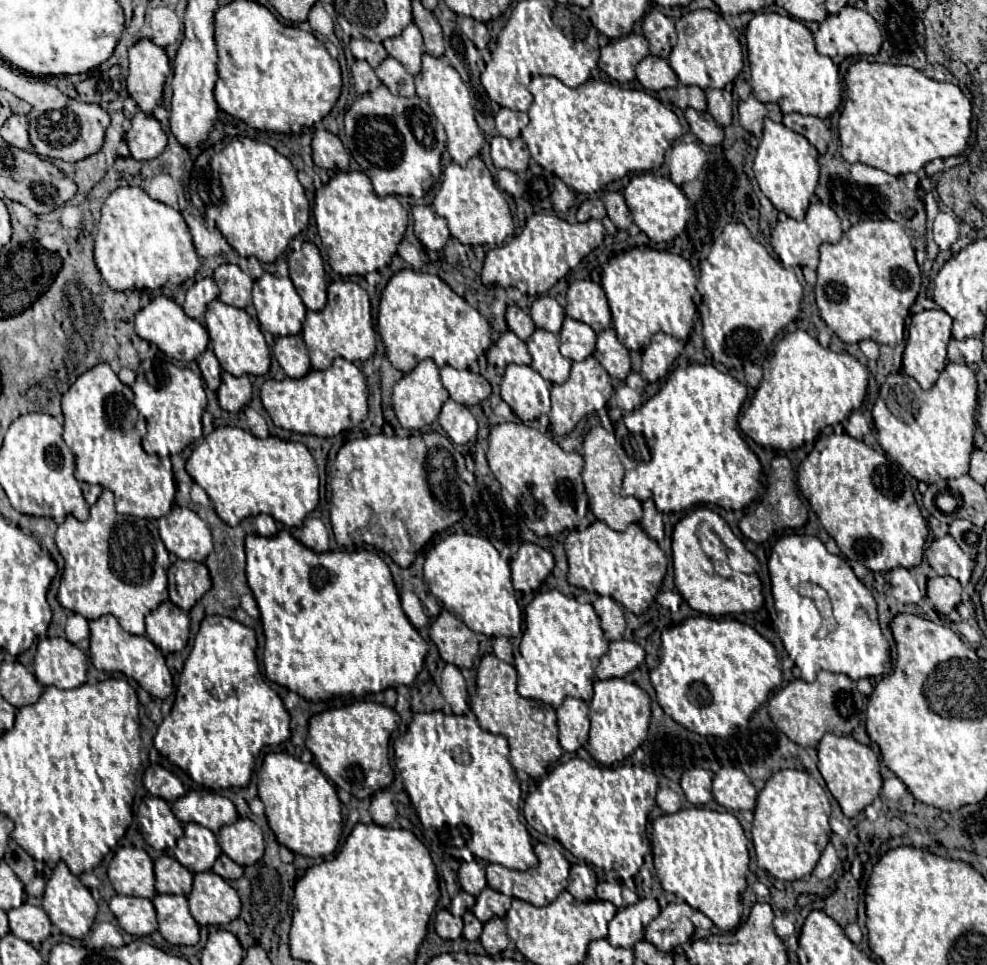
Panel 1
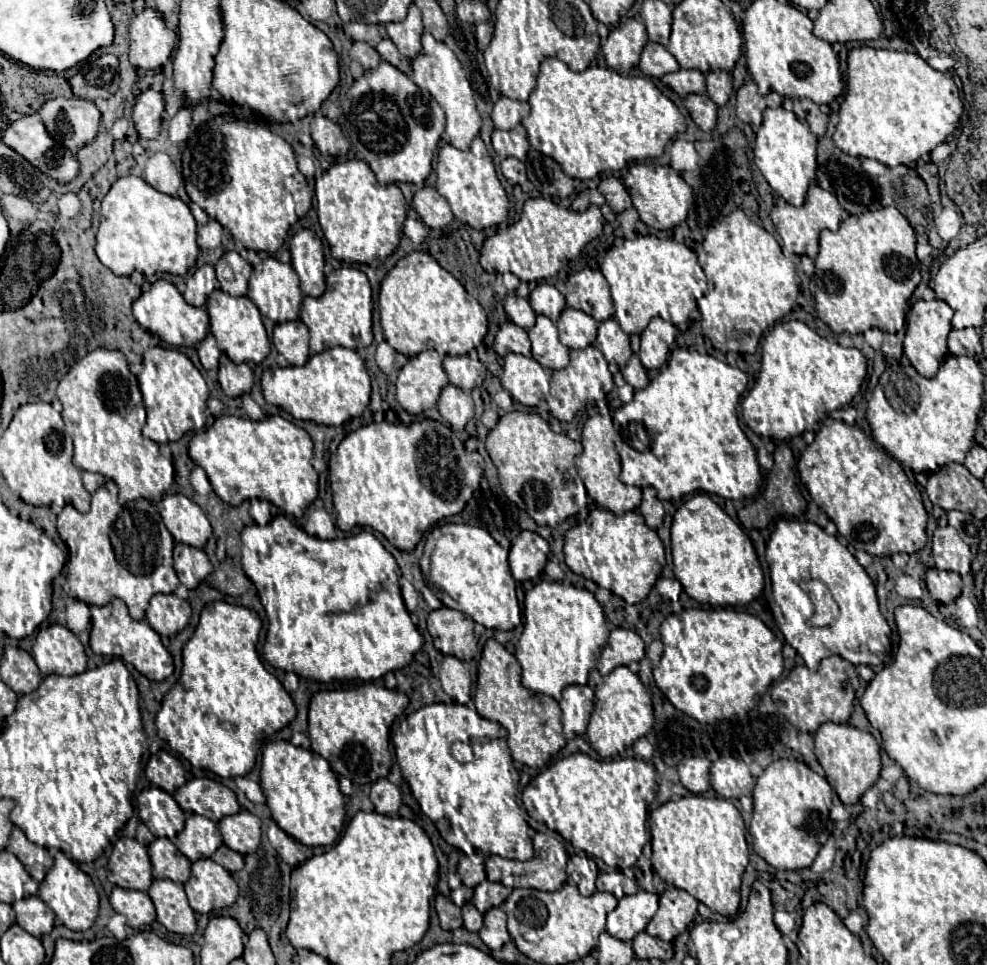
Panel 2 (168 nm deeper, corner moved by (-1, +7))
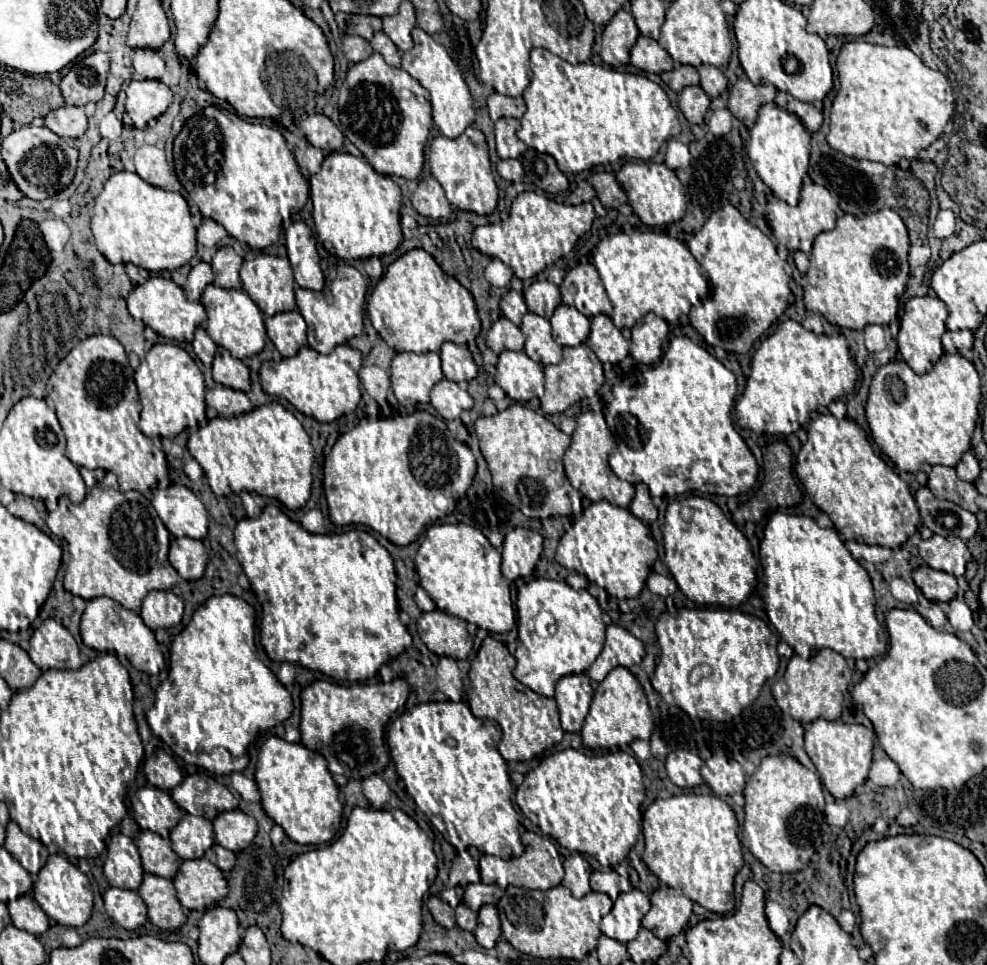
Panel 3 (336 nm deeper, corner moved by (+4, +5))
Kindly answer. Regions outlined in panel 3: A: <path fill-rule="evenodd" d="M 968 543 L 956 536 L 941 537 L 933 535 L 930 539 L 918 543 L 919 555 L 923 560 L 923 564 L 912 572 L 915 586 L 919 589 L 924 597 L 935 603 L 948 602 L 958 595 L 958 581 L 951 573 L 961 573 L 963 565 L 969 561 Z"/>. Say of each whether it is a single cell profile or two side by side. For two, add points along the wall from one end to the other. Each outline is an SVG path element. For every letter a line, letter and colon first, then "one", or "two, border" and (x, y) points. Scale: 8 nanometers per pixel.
A: two, border (923, 563), (937, 568), (950, 573)

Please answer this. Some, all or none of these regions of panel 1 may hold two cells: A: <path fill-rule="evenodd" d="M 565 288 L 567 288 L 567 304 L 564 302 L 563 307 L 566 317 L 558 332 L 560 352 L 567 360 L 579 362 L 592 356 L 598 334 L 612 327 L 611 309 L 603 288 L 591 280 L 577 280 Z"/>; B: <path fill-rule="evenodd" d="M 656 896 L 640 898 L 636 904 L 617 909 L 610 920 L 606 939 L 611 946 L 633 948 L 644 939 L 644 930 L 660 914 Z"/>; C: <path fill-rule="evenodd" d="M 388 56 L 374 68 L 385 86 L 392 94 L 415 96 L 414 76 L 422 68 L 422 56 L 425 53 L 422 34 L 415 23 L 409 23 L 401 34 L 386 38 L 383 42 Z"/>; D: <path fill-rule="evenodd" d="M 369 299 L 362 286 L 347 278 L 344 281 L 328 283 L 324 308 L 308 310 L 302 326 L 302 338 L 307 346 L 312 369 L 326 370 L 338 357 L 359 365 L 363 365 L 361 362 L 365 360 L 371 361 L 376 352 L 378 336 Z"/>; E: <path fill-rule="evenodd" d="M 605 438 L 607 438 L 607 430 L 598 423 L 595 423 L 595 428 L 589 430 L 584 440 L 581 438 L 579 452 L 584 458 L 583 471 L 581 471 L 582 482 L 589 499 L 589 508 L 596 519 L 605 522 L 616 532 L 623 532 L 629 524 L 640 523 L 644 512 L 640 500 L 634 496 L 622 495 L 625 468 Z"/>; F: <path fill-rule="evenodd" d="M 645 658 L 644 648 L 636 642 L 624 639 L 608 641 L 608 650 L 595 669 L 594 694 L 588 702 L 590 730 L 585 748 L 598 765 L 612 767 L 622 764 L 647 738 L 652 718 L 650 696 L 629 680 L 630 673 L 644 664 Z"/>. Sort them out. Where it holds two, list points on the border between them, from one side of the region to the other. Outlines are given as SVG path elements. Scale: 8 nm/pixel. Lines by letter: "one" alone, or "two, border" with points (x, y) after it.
A: two, border (566, 315), (568, 314), (575, 319), (584, 321), (597, 334)
B: one
C: two, border (388, 56), (394, 57), (413, 76)
D: one
E: one
F: two, border (628, 678), (609, 677), (595, 679)

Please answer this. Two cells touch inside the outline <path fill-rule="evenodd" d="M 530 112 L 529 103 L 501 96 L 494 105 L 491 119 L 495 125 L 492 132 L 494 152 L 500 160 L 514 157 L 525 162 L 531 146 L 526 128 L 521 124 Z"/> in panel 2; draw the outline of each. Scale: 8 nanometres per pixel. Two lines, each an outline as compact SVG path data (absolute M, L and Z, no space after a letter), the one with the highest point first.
M501 96L493 107L491 119L495 129L510 131L510 128L521 124L522 119L525 119L529 112L529 103Z
M522 124L510 128L510 131L495 129L491 135L494 152L500 160L514 157L525 162L531 146L526 128Z

